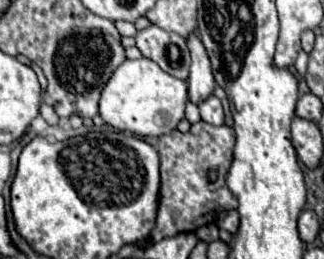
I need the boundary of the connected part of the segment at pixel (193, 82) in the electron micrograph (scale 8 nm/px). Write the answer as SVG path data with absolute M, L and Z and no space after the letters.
M195 34L189 36L187 46L189 46L191 58L193 58L191 74L189 74L189 80L187 80L189 82L189 100L199 106L203 100L213 96L213 90L217 88L217 82L213 78L211 62L209 62L209 56L207 56L205 46L201 44L199 36L195 36Z

